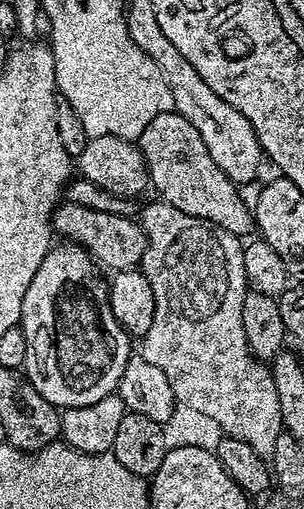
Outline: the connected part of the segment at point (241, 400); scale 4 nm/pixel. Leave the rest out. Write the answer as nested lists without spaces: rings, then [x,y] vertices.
[[[157,199],[154,202],[146,209],[144,206],[139,213],[139,224],[147,238],[139,268],[155,295],[155,317],[151,319],[151,331],[140,338],[139,356],[147,359],[147,363],[155,363],[155,367],[167,375],[167,383],[171,383],[177,402],[203,411],[219,423],[225,435],[248,443],[251,451],[260,457],[272,458],[275,439],[279,439],[283,431],[279,394],[275,391],[270,368],[250,353],[247,335],[243,335],[247,282],[242,238],[223,231],[223,227],[210,221],[183,215],[183,211],[165,201]]]

